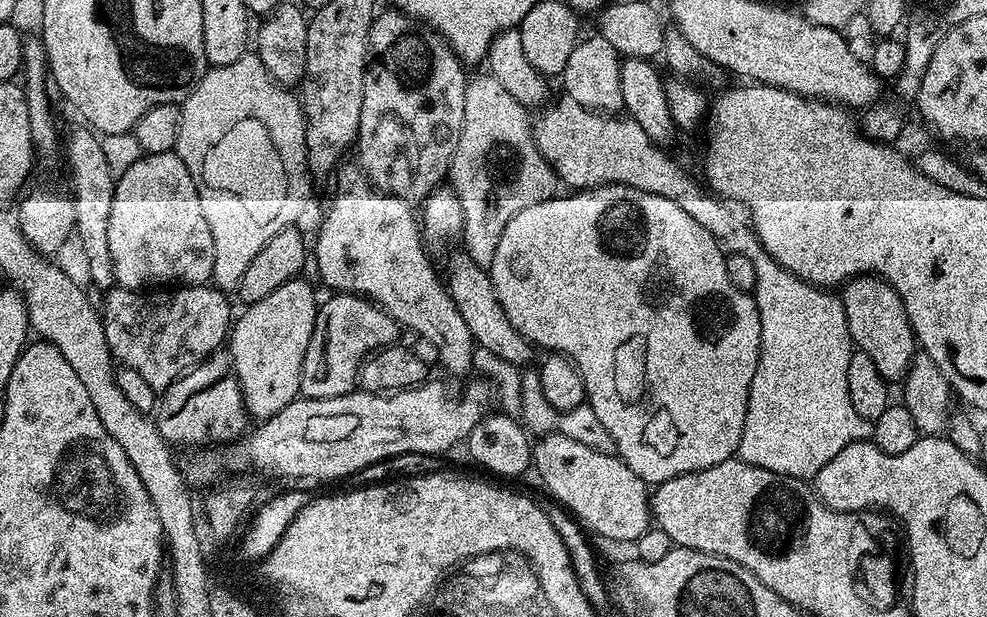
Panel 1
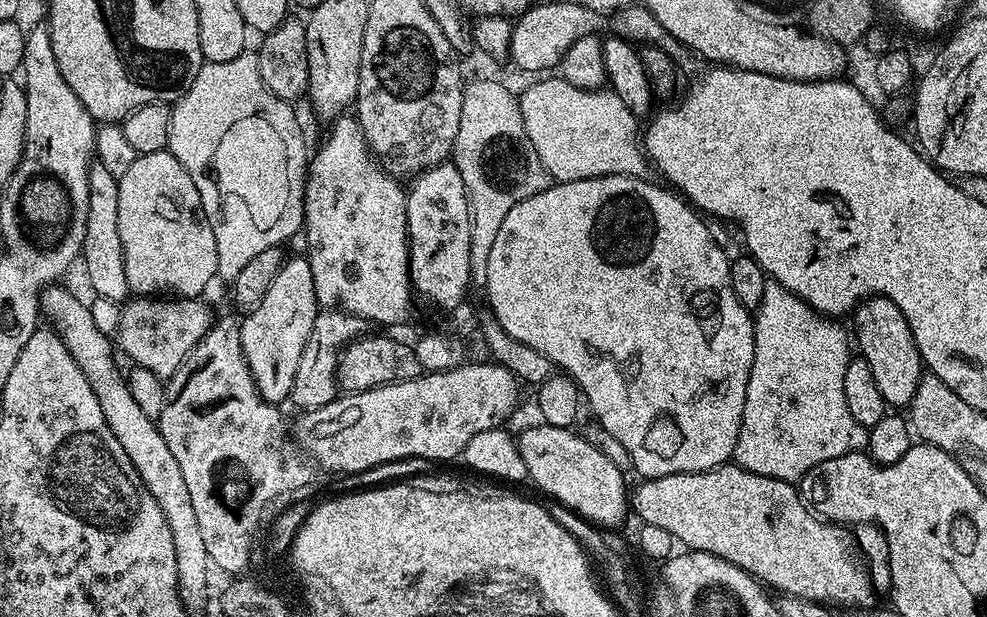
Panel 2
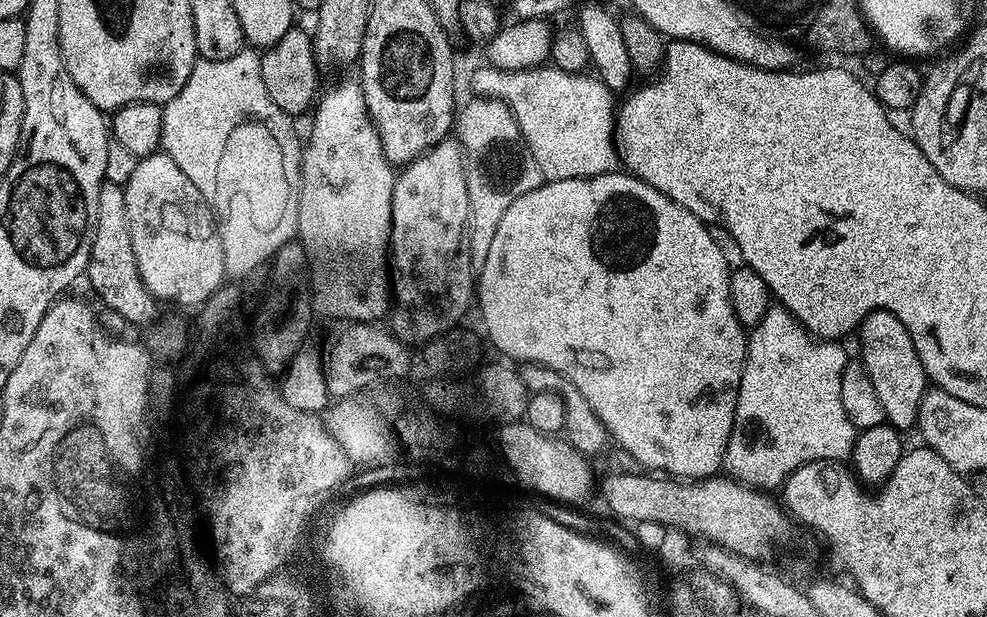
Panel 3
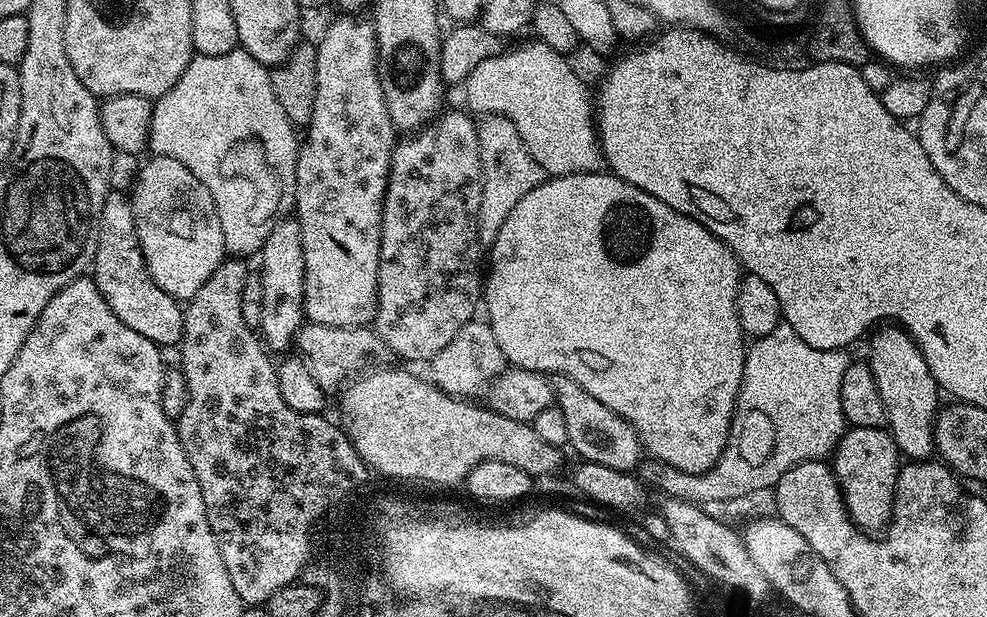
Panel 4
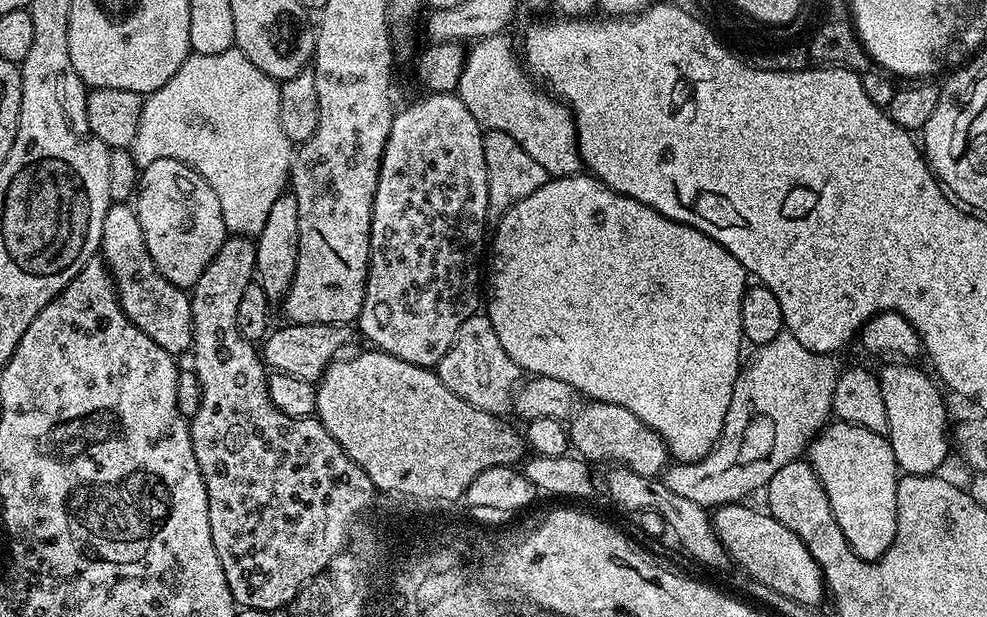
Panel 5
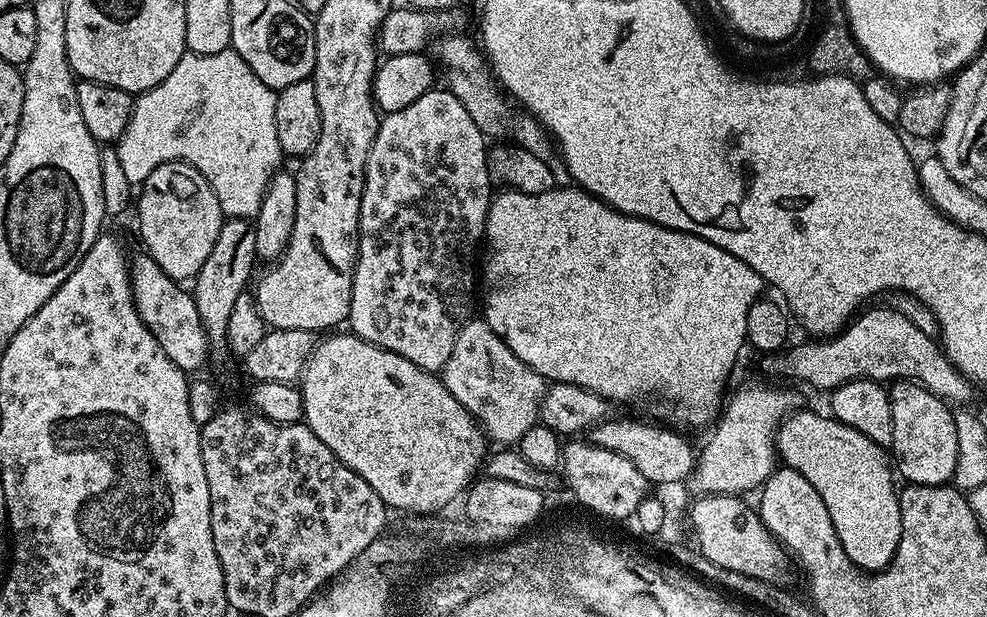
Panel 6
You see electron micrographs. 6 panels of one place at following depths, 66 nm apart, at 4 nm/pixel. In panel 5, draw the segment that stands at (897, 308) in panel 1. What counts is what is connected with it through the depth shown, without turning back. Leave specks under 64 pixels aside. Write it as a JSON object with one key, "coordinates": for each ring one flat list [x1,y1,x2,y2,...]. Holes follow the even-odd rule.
{"coordinates":[[888,362,878,375,882,399,886,401,887,437,894,450,896,465,909,476,930,476,941,471,950,452,950,417,943,405,941,389,927,371,910,362]]}

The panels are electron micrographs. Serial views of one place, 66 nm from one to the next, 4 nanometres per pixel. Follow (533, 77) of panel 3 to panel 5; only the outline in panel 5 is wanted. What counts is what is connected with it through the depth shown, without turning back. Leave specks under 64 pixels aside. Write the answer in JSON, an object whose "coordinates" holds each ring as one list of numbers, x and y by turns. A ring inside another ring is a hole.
{"coordinates":[[507,35,484,36,475,41,467,49,464,58,464,69,461,72,458,95,460,100,474,114,480,127,488,132,502,131,514,138,522,146,530,158,538,162,549,177,570,176,579,173,582,168,580,148,576,144,576,121,568,105,557,100,549,94,526,71,521,57,512,49,512,44,507,40]]}

